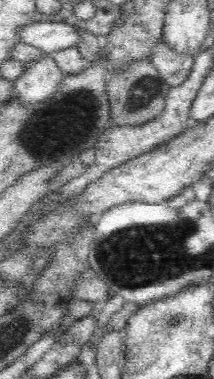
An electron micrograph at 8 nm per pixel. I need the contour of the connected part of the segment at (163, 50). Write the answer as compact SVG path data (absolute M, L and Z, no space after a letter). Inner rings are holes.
M159 39L152 48L150 61L159 71L159 76L169 86L179 86L187 80L194 63L194 56L191 54L177 53L171 49L163 39Z

